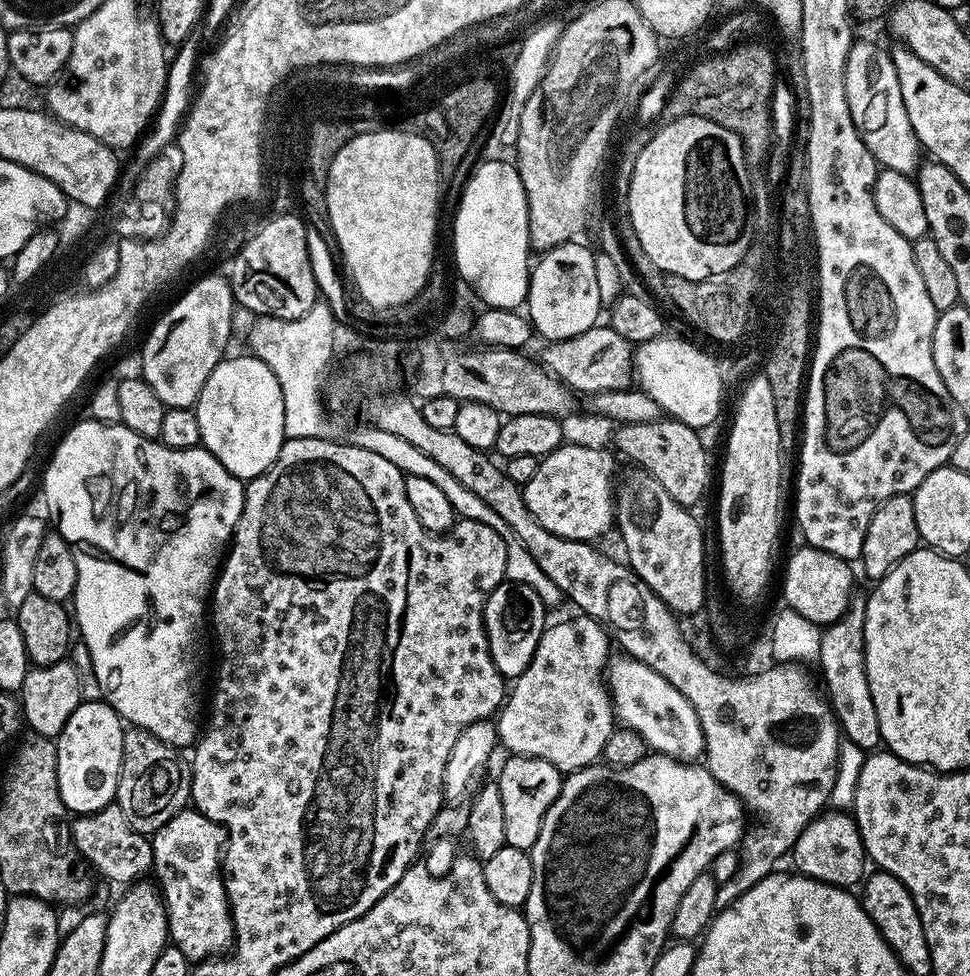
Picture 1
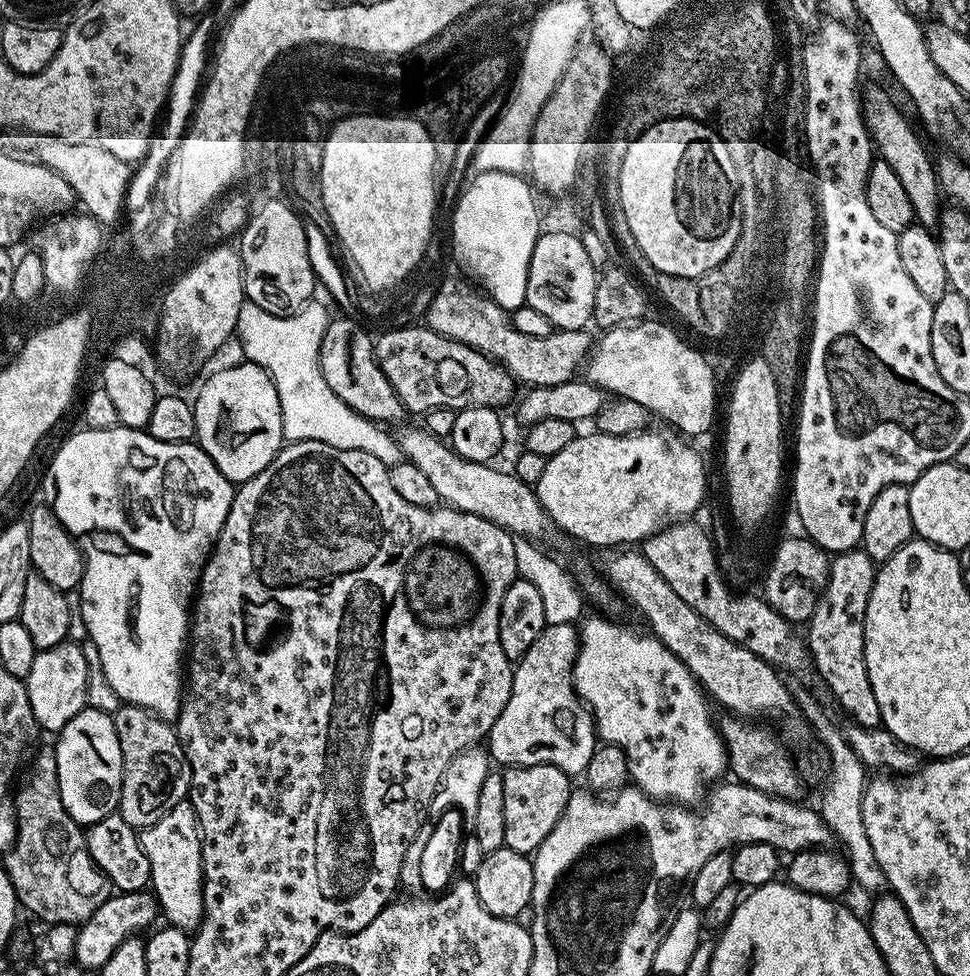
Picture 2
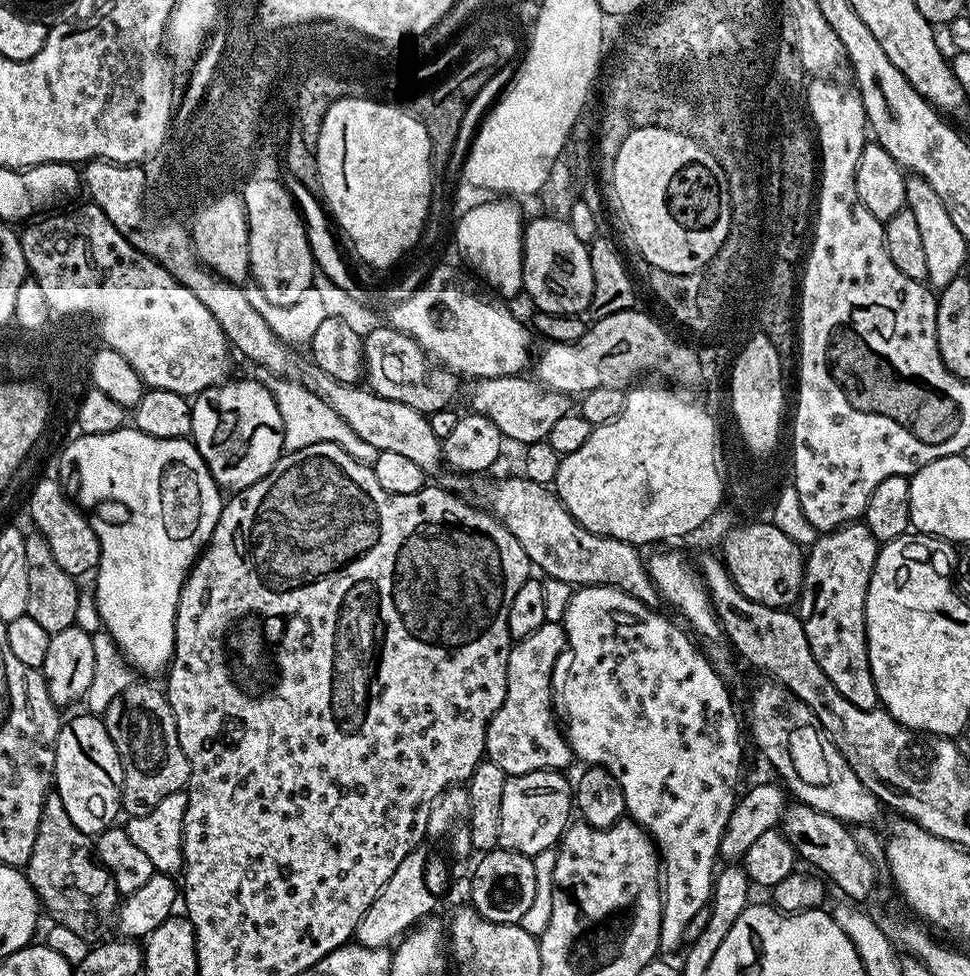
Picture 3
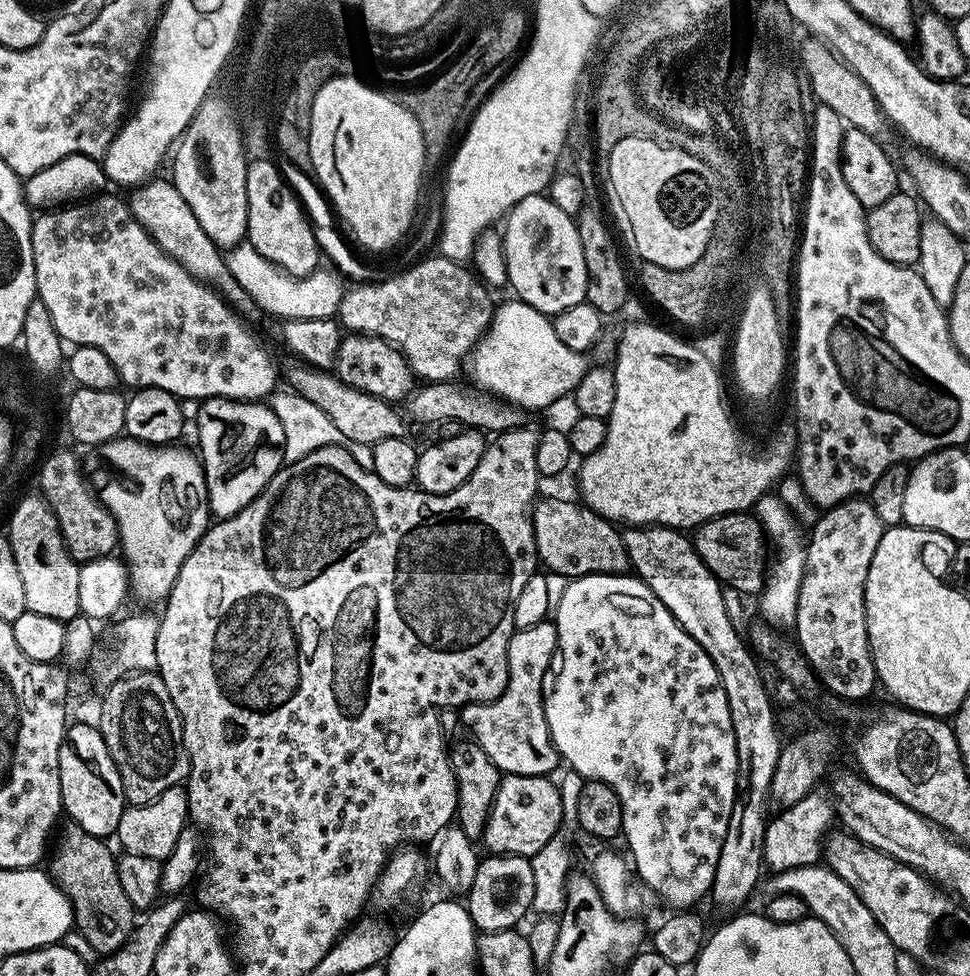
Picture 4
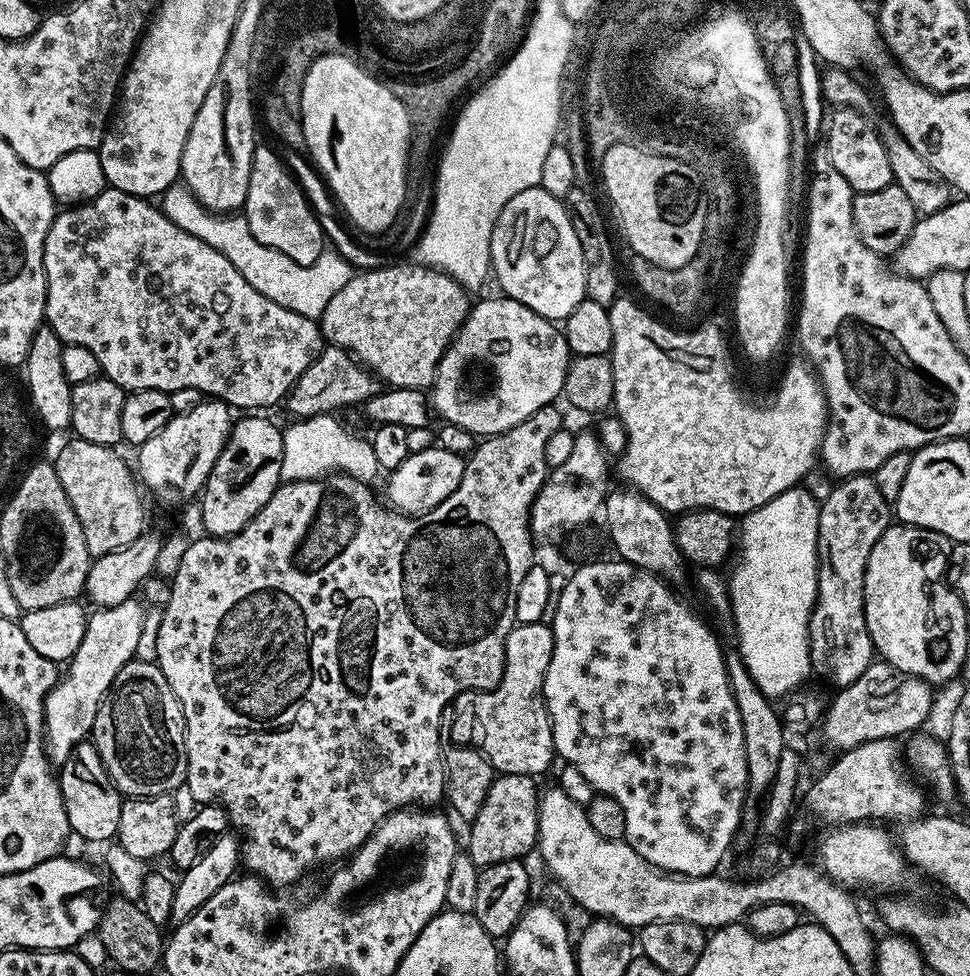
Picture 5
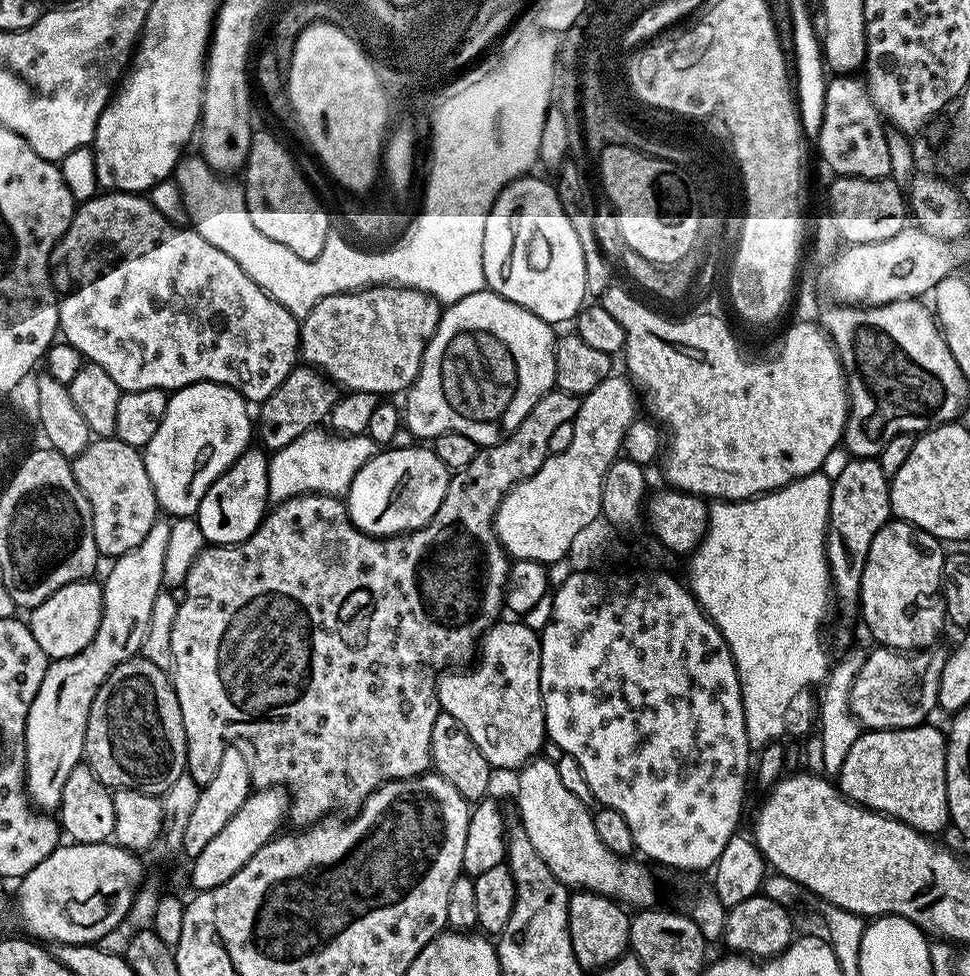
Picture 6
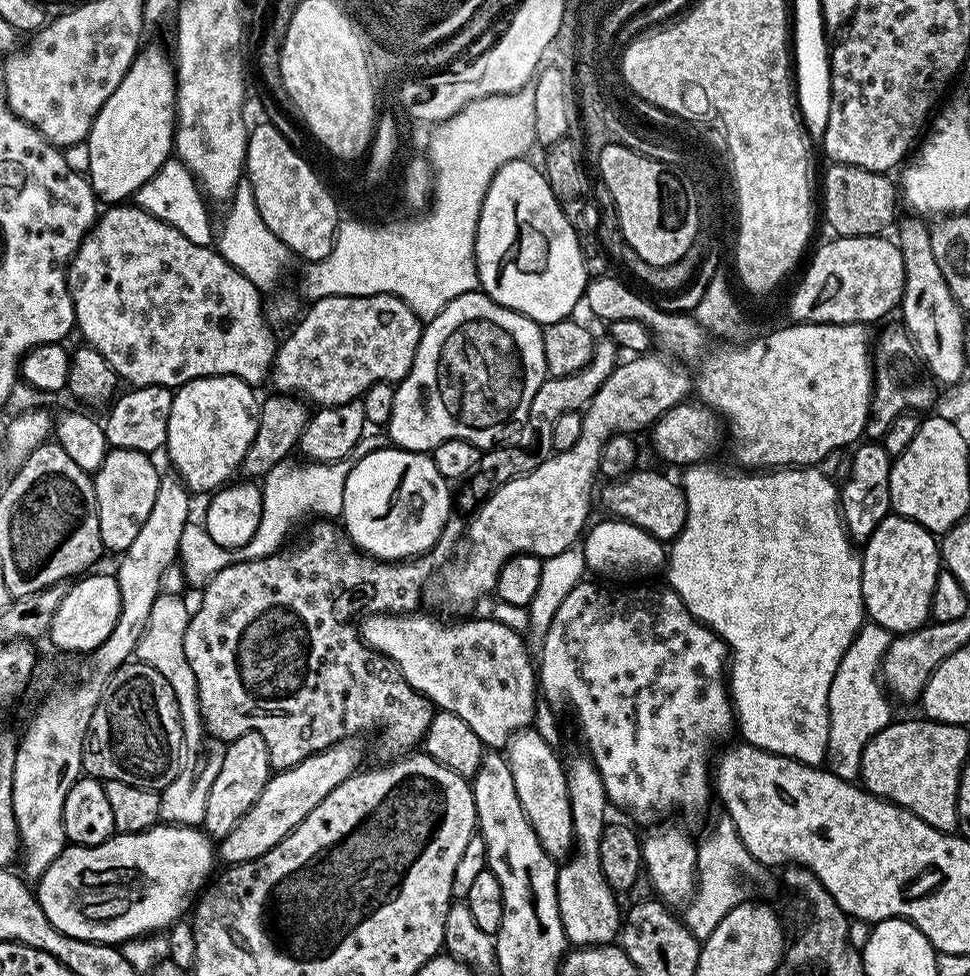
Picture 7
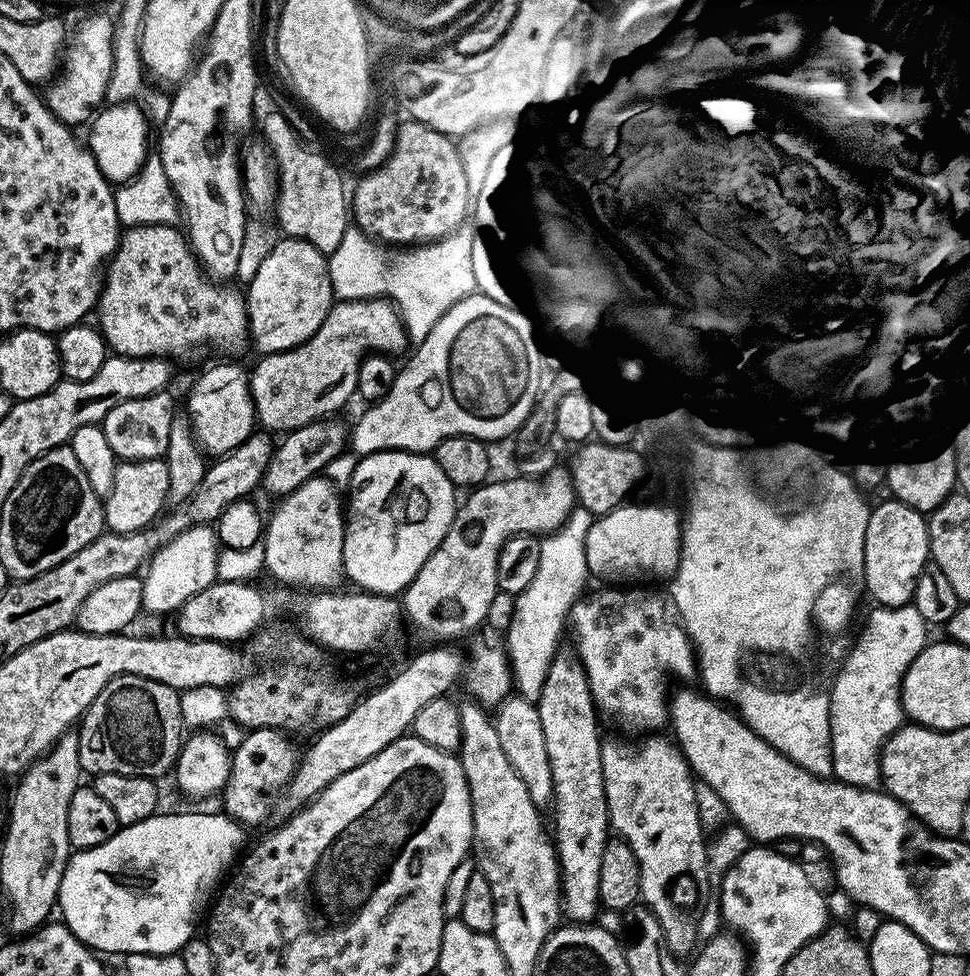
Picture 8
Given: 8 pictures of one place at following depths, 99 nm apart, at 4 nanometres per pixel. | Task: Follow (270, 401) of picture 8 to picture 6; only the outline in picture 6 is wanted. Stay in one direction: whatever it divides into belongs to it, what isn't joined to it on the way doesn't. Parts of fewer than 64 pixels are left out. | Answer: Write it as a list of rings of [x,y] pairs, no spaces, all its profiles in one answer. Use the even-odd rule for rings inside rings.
[[[382,284],[374,288],[362,288],[359,292],[339,292],[330,298],[322,298],[322,302],[318,302],[314,306],[314,310],[310,310],[310,314],[303,317],[300,325],[300,356],[305,365],[315,368],[317,372],[324,373],[333,384],[339,386],[341,389],[350,392],[375,392],[377,394],[400,391],[400,393],[403,393],[405,390],[411,388],[413,382],[416,381],[416,376],[422,366],[424,351],[430,342],[430,338],[434,334],[434,330],[438,326],[441,311],[442,305],[439,300],[434,299],[433,296],[427,296],[425,292],[419,292],[413,288],[402,288],[391,284]]]

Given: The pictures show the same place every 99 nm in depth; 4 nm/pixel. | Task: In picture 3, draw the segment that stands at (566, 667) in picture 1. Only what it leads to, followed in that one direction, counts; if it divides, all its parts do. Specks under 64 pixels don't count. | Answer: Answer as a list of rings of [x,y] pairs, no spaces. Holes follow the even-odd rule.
[[[545,623],[534,630],[534,634],[526,634],[526,638],[515,641],[508,652],[508,685],[506,698],[488,723],[488,733],[484,743],[487,755],[509,776],[521,776],[527,772],[543,772],[545,770],[564,770],[568,763],[573,763],[572,748],[564,738],[561,725],[554,715],[554,684],[552,688],[552,671],[556,663],[566,652],[563,623]]]

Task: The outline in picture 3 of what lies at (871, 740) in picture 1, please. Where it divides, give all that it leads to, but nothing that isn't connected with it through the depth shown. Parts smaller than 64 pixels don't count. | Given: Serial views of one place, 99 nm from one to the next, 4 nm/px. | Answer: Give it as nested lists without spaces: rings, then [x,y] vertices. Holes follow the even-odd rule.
[[[862,522],[841,524],[832,532],[817,535],[804,561],[804,589],[800,592],[798,615],[810,642],[814,662],[834,682],[834,690],[849,702],[869,712],[877,707],[876,687],[870,674],[866,638],[866,594],[881,545]]]

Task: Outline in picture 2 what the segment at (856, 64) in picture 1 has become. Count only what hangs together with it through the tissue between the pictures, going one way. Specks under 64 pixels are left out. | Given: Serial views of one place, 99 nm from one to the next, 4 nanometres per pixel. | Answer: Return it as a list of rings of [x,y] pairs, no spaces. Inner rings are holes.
[[[872,86],[868,90],[866,88],[862,100],[862,111],[864,122],[876,145],[879,157],[894,170],[894,174],[898,175],[898,182],[905,187],[912,206],[913,217],[925,226],[935,225],[939,219],[942,203],[940,204],[938,200],[940,187],[932,157],[930,158],[921,140],[910,128],[907,120],[884,89],[878,86]]]

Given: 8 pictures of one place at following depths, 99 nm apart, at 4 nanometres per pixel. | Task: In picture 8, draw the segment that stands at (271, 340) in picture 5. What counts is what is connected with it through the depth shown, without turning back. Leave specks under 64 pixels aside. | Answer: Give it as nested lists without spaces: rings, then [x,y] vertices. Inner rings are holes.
[[[171,224],[124,228],[116,250],[102,272],[102,287],[94,309],[100,319],[98,331],[115,355],[130,358],[173,358],[184,356],[191,348],[213,348],[216,352],[240,352],[250,344],[248,305],[234,289],[202,274],[185,237]]]

